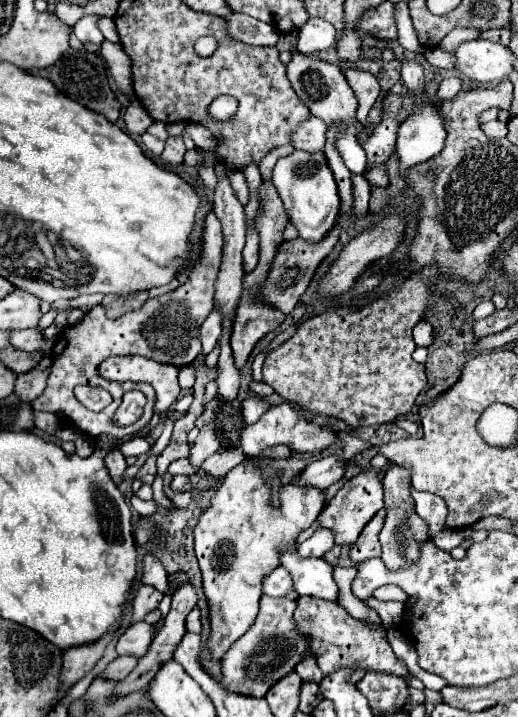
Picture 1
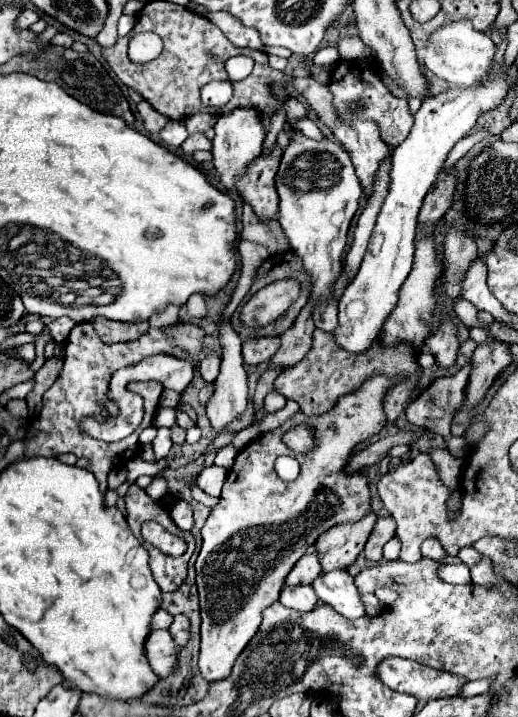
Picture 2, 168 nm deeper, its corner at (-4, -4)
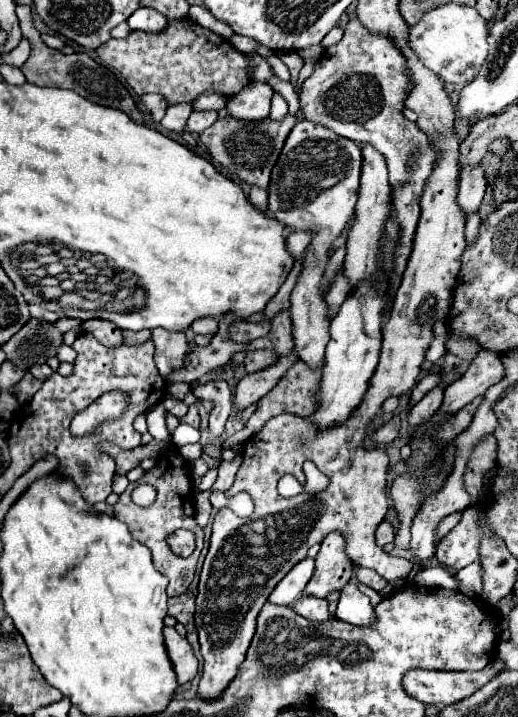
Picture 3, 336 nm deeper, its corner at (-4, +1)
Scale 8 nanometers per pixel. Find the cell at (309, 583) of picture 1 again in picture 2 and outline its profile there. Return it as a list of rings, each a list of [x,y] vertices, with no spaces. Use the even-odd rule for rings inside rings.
[[[348,571],[322,573],[312,581],[312,589],[322,603],[334,607],[346,619],[358,619],[366,615],[360,595],[354,587],[354,577]]]

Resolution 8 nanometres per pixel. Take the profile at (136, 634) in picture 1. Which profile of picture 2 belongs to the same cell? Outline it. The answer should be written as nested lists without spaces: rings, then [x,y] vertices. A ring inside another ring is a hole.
[[[150,631],[148,641],[144,643],[144,651],[152,671],[156,671],[158,677],[166,677],[174,671],[178,647],[168,631]]]

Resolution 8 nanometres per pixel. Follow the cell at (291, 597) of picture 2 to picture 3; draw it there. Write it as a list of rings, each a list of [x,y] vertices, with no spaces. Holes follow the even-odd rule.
[[[314,596],[298,598],[292,604],[292,610],[296,610],[300,616],[304,616],[312,622],[326,622],[328,618],[332,618],[330,612],[328,612],[328,602],[320,600],[320,598],[314,598]]]

